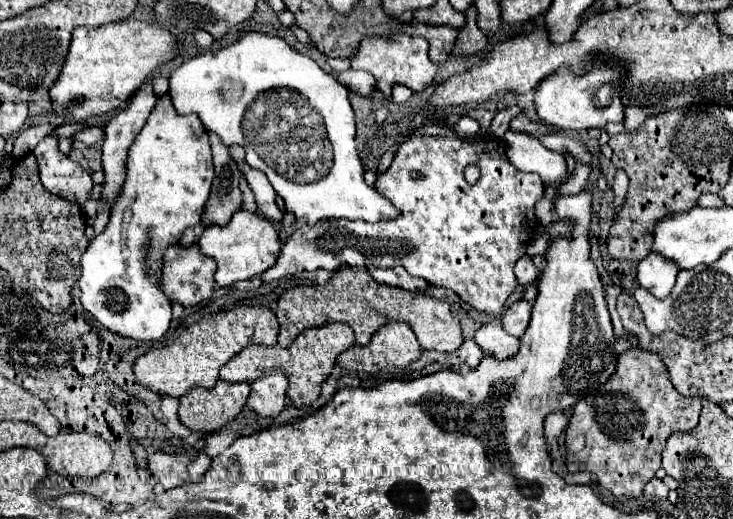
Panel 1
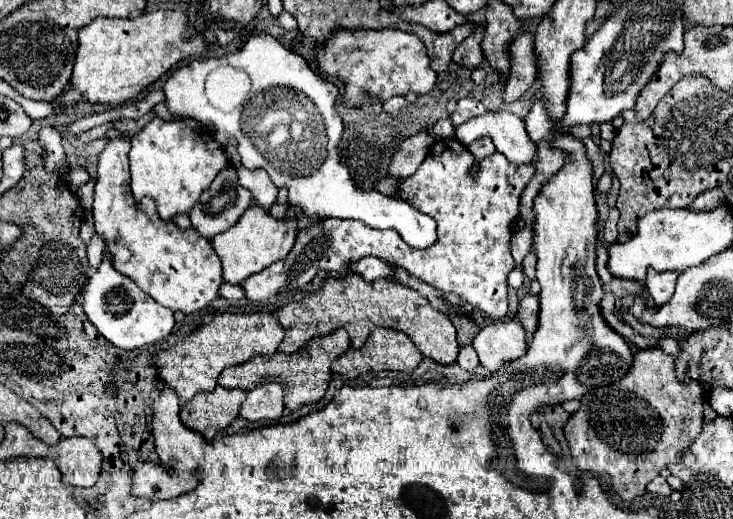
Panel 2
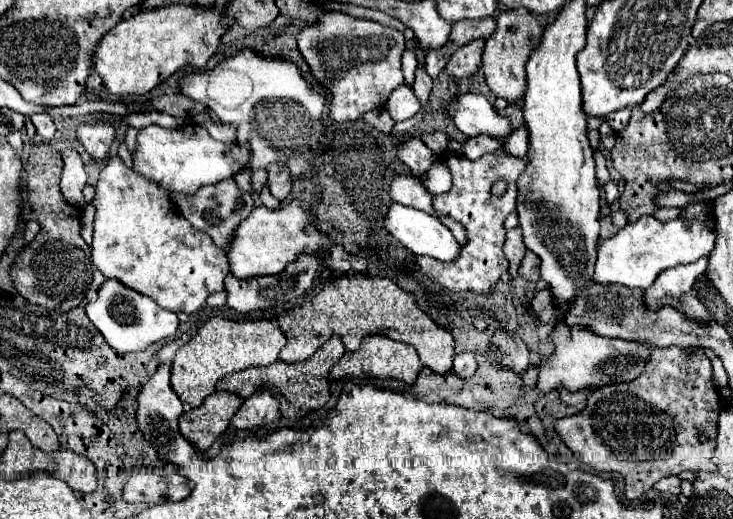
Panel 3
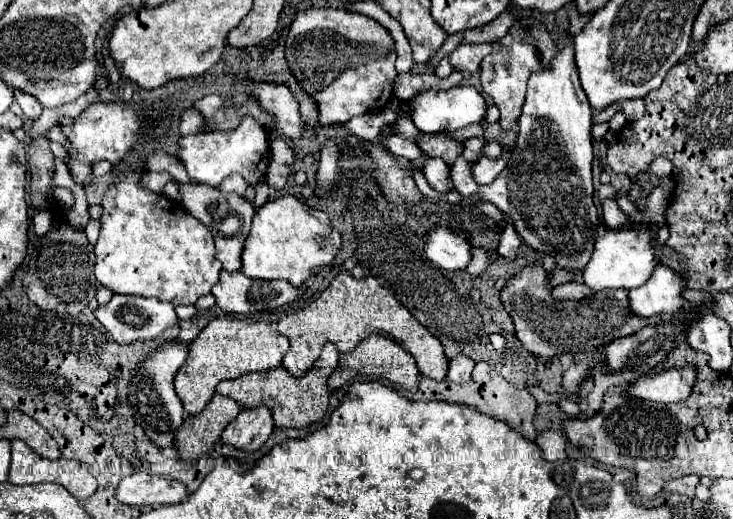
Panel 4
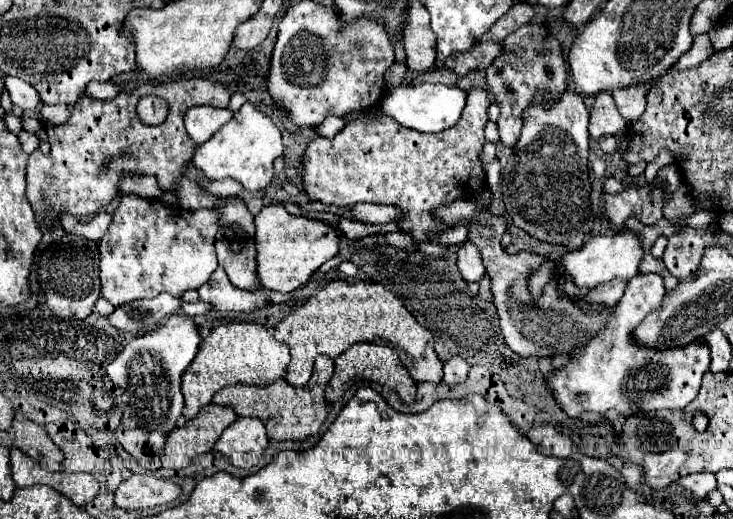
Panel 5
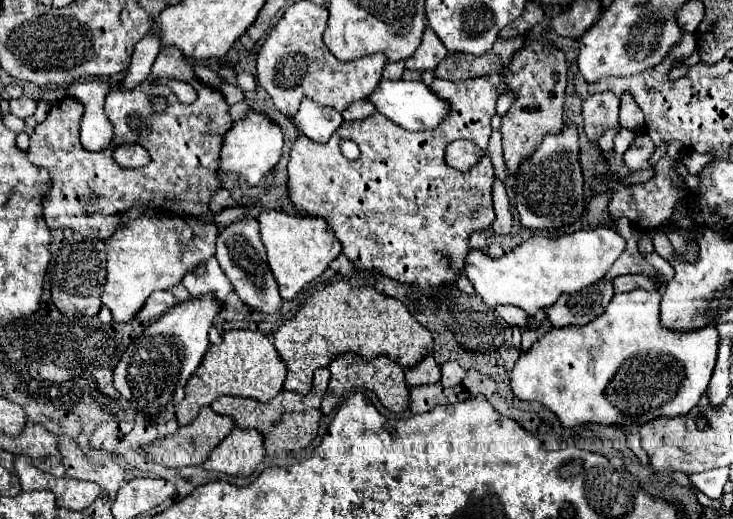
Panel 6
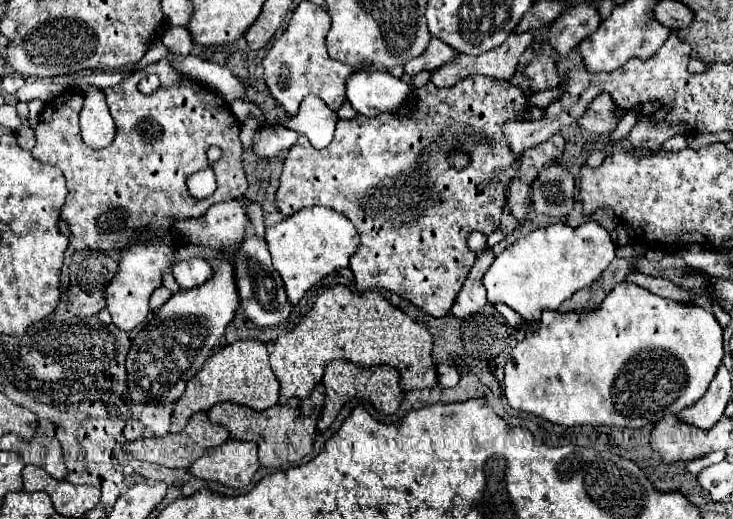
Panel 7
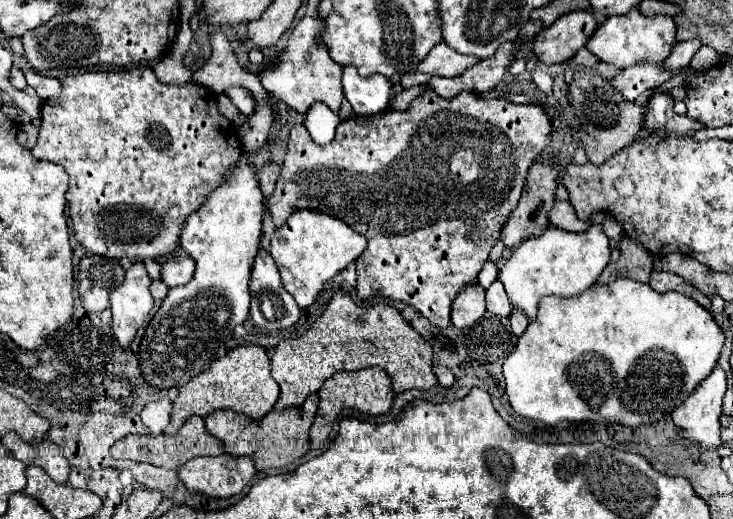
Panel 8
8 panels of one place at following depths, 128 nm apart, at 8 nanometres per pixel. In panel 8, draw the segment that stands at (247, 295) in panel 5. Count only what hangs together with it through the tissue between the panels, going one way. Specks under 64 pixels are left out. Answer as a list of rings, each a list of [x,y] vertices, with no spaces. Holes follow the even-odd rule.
[[[178,256],[162,262],[160,270],[162,270],[160,272],[162,280],[172,288],[172,286],[186,284],[194,276],[194,262],[188,256]]]

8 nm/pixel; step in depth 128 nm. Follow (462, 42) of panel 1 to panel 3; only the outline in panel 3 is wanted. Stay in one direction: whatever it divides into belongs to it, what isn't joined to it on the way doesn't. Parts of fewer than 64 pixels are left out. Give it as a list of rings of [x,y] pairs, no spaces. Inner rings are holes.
[[[474,40],[474,42],[468,42],[462,48],[458,48],[446,64],[448,74],[452,74],[456,78],[472,76],[482,64],[482,50],[484,50],[484,40]]]

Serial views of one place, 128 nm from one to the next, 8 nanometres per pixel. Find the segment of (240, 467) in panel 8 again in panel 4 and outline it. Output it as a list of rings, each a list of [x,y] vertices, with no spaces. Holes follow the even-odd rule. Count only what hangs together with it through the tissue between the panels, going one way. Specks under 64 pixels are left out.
[[[258,406],[242,410],[236,416],[236,420],[222,432],[222,442],[236,450],[252,454],[264,446],[272,430],[274,430],[272,414],[268,412],[266,406]]]

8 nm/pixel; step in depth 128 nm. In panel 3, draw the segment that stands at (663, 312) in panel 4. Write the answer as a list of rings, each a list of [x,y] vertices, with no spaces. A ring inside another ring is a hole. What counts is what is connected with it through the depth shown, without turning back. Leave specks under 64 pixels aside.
[[[700,258],[698,262],[694,264],[686,264],[686,266],[676,266],[672,270],[664,270],[658,274],[656,282],[644,290],[644,304],[648,304],[650,310],[660,310],[662,306],[674,306],[676,310],[680,310],[682,314],[686,314],[686,318],[690,320],[696,320],[700,322],[702,326],[708,326],[714,318],[704,318],[704,316],[710,316],[712,312],[700,302],[700,298],[696,296],[694,292],[694,282],[700,274],[706,272],[706,264],[708,264],[708,258]]]

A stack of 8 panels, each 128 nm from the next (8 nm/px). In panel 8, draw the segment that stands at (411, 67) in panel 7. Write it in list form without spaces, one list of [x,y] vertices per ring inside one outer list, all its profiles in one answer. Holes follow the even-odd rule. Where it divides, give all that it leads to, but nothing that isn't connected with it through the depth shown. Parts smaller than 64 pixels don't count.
[[[440,42],[440,44],[436,44],[434,50],[430,50],[430,54],[420,62],[420,66],[416,68],[416,72],[426,72],[426,74],[432,74],[432,76],[454,78],[454,76],[460,76],[460,74],[462,74],[464,70],[468,70],[470,66],[474,66],[476,62],[480,62],[480,58],[458,54],[458,52],[452,50],[448,44]]]

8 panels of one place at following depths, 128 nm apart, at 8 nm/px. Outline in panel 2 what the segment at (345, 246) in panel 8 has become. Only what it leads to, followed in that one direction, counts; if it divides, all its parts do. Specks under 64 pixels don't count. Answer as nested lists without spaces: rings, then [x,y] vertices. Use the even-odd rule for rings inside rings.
[[[250,206],[230,230],[218,234],[212,240],[212,246],[224,266],[224,280],[230,284],[240,284],[248,276],[262,272],[270,264],[286,258],[294,246],[296,232],[298,232],[298,218],[296,216],[288,218],[288,220],[278,220],[262,206]],[[368,256],[368,258],[360,258],[360,260],[352,262],[350,270],[356,272],[356,274],[360,274],[366,282],[374,282],[376,278],[388,278],[388,280],[392,280],[392,270],[394,268],[390,264],[386,264],[386,262],[380,262],[380,258]]]

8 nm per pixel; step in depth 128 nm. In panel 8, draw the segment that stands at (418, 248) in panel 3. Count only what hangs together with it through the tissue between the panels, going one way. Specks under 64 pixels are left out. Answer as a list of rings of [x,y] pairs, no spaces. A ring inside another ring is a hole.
[[[600,224],[590,226],[582,234],[564,232],[550,226],[542,236],[528,238],[522,242],[512,256],[502,264],[498,278],[502,280],[510,302],[526,312],[530,320],[536,318],[538,302],[542,296],[556,294],[556,296],[576,296],[596,284],[598,276],[606,268],[610,260],[608,238],[602,232]]]

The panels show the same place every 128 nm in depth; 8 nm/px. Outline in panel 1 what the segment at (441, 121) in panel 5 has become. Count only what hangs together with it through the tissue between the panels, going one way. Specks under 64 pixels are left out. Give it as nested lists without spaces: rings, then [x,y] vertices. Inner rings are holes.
[[[462,116],[462,118],[458,120],[458,124],[454,126],[454,130],[456,130],[456,134],[458,134],[460,138],[466,138],[474,136],[480,130],[480,125],[473,118]],[[508,130],[504,136],[508,160],[522,172],[534,172],[542,182],[554,184],[564,182],[566,178],[566,160],[562,154],[544,148],[534,136],[518,130]]]

